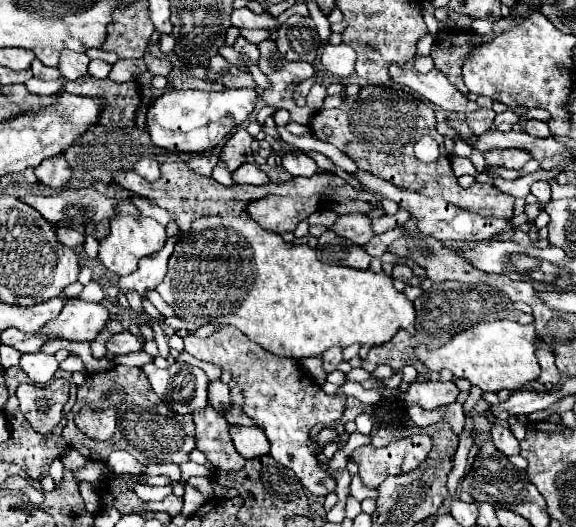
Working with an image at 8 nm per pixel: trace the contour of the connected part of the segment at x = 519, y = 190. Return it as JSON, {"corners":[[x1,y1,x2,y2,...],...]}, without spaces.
{"corners":[[487,170,487,174,489,174,489,178,493,180,493,186,499,190,499,192,503,192,503,194,509,194,509,196,513,196,513,198,525,198,527,196,527,190,531,188,531,184,533,182,537,182,537,180,553,180,557,174,559,174,559,170,551,170,551,172,545,172,545,170,537,170,537,172,533,172,533,174,527,174,527,176,523,176,523,178,517,178,517,180,503,180,501,176,497,176,493,170]]}

